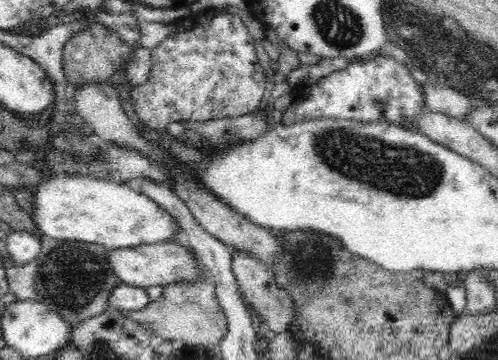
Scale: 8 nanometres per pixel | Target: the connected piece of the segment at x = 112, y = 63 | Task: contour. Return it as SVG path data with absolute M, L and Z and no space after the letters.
M98 22L90 23L86 31L72 35L62 51L64 58L64 72L68 83L76 87L91 84L105 83L113 74L121 72L122 55L126 53L127 46L120 39L120 34Z

